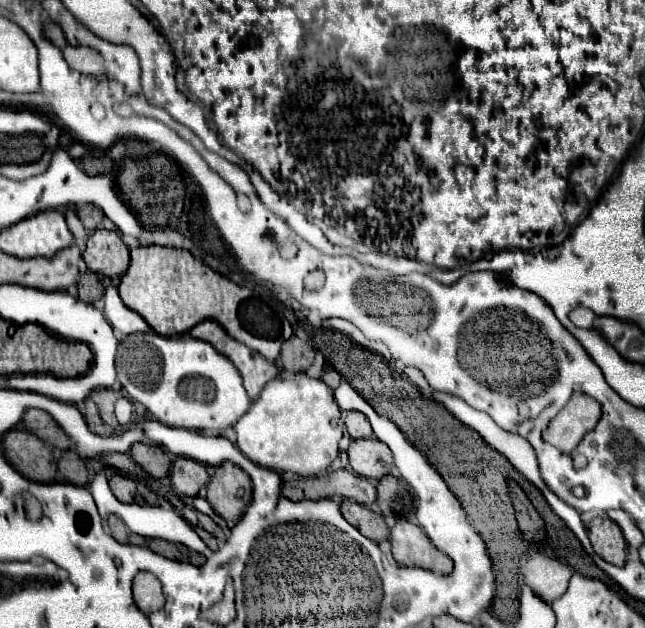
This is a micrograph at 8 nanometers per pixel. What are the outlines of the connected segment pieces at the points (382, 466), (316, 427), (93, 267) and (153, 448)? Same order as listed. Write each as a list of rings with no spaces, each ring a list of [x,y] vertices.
[[[354,439],[348,447],[348,457],[354,473],[360,477],[380,479],[394,467],[388,445],[378,439]]]
[[[296,373],[268,381],[260,397],[250,405],[244,417],[240,417],[234,429],[238,435],[236,445],[250,461],[274,471],[292,471],[310,477],[326,471],[338,457],[344,419],[330,387],[322,379]]]
[[[96,229],[88,237],[84,261],[90,271],[116,277],[128,269],[130,249],[126,247],[126,243],[120,239],[116,231]]]
[[[136,443],[130,449],[130,457],[152,477],[166,477],[172,465],[170,455],[158,447],[158,445],[146,445],[146,443]]]

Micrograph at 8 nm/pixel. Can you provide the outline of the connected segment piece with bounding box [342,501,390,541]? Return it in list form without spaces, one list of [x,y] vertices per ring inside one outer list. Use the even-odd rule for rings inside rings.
[[[348,501],[348,505],[350,505],[348,511],[346,511],[346,505],[342,505],[342,507],[344,507],[342,515],[344,515],[362,535],[366,535],[366,537],[372,539],[372,541],[388,539],[390,529],[388,529],[388,525],[386,525],[386,521],[384,521],[384,517],[382,517],[380,513],[374,513],[374,511],[370,511],[368,507],[358,507],[358,505],[352,503],[352,501]]]

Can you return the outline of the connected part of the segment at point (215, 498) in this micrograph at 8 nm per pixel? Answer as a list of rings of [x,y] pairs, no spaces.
[[[232,463],[216,467],[216,475],[206,487],[206,499],[220,517],[224,517],[228,523],[236,523],[248,507],[250,497],[252,483],[248,473],[244,473],[238,465]]]

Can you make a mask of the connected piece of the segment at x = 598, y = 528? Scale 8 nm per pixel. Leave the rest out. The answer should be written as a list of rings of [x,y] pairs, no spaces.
[[[596,517],[588,527],[588,537],[594,551],[612,565],[624,565],[626,561],[626,541],[620,527],[608,517]]]

